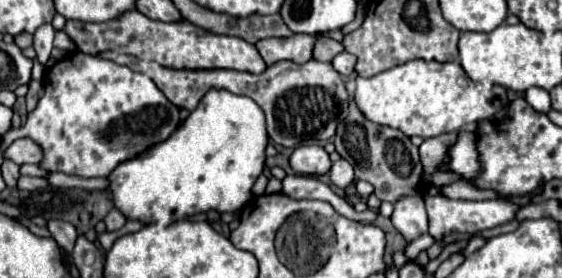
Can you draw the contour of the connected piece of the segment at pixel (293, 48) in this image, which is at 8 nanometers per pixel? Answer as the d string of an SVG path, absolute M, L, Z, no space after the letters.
M293 34L287 38L265 38L265 40L259 40L255 46L267 66L281 62L281 60L291 60L291 62L303 64L313 58L313 46L315 46L317 38L319 36Z

